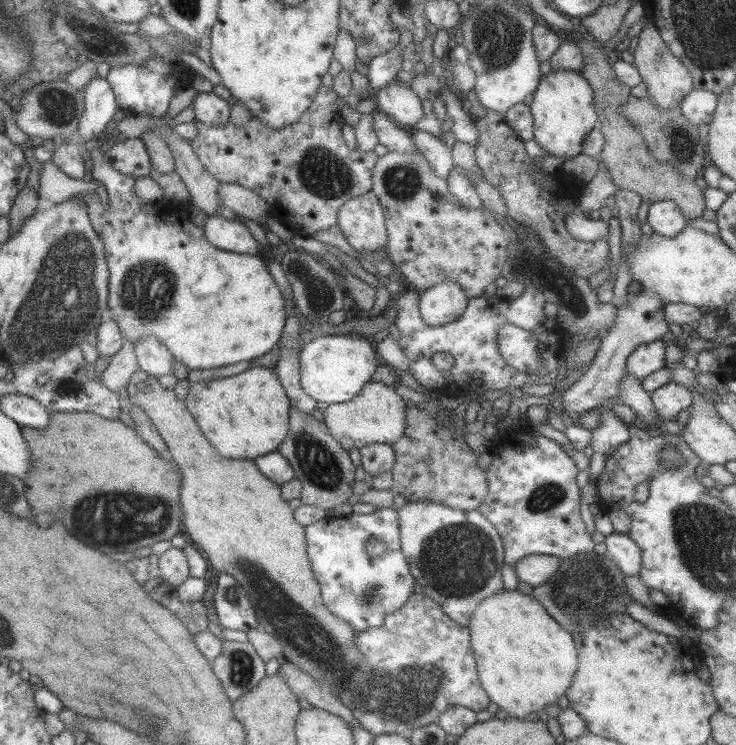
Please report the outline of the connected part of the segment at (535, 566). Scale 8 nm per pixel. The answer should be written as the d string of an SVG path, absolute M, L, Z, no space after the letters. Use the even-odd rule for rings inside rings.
M528 555L517 560L515 566L516 576L522 586L532 584L538 586L546 582L551 574L558 570L561 558L550 555Z

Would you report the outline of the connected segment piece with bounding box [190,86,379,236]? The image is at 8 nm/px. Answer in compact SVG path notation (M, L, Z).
M320 87L310 108L294 124L284 128L273 129L266 126L257 116L251 114L248 125L238 127L232 124L224 126L210 126L198 119L194 119L198 128L196 138L191 141L192 151L196 153L199 162L214 178L220 182L241 184L257 192L268 204L272 205L272 212L278 218L292 218L284 222L287 227L300 226L313 235L319 230L326 230L337 224L339 208L351 198L360 196L372 188L372 172L378 155L374 152L361 153L357 149L350 149L342 135L342 117L336 106L338 95L333 87Z

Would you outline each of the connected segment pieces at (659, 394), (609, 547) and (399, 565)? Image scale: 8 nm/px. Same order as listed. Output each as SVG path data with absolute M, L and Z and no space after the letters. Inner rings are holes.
M672 380L669 384L664 384L664 387L658 388L651 393L653 406L656 412L662 418L669 421L676 420L680 411L692 405L692 392L676 384Z
M614 532L603 542L606 544L606 554L612 557L625 575L639 577L642 568L642 551L629 534Z
M392 507L375 509L370 514L352 512L347 517L326 516L305 526L305 537L306 554L312 567L313 577L320 585L324 606L338 618L350 622L354 630L359 632L379 627L383 623L386 613L396 611L414 593L417 580L412 576L408 561L402 552L399 514ZM371 538L386 542L387 549L382 556L370 556L366 552L366 543Z

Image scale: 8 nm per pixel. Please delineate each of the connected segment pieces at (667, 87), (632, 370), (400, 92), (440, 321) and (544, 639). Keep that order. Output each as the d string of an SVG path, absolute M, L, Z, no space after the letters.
M644 16L641 21L642 33L638 35L638 45L630 52L630 56L634 58L634 66L647 86L647 96L656 106L664 110L680 107L682 99L693 89L692 75L684 63L670 52L650 18Z
M662 339L638 345L634 352L630 353L630 357L626 361L627 368L625 371L628 371L628 375L642 381L652 372L657 372L665 367L664 348Z
M393 81L373 92L373 98L376 107L405 130L414 131L414 124L425 116L422 99L406 83L398 85Z
M446 280L421 292L420 314L428 326L442 326L460 318L468 301L457 282Z
M506 588L502 592L497 592L488 598L485 598L474 611L473 617L471 618L470 638L472 648L475 650L475 659L477 662L477 671L481 685L484 687L486 694L490 697L490 700L494 704L498 704L499 708L506 710L508 716L517 719L527 719L531 712L540 712L544 710L548 704L556 704L562 696L567 693L570 688L572 681L574 680L577 668L579 667L579 652L578 647L575 644L574 638L571 632L568 632L565 628L562 628L560 624L554 622L554 618L546 612L545 608L540 606L538 600L534 600L532 596L526 596L524 592L520 592L520 588L516 590L507 590Z

